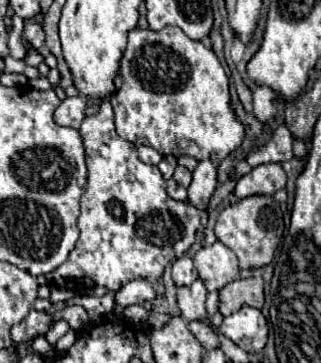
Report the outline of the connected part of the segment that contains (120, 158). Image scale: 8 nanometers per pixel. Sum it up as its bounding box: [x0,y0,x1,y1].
[47,100,203,292]

